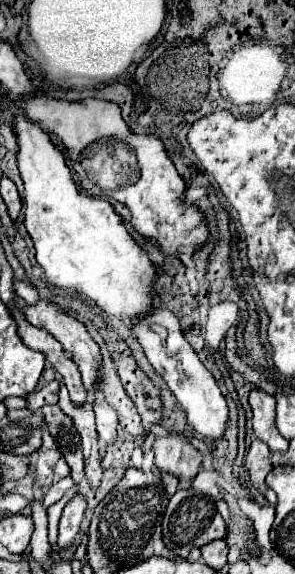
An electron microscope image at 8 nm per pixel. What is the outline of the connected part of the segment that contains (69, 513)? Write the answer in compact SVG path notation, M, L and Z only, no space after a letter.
M76 492L70 498L70 502L64 506L62 516L60 516L60 524L58 524L58 546L60 548L68 548L74 544L76 536L80 534L86 506L88 506L86 496L80 492Z

